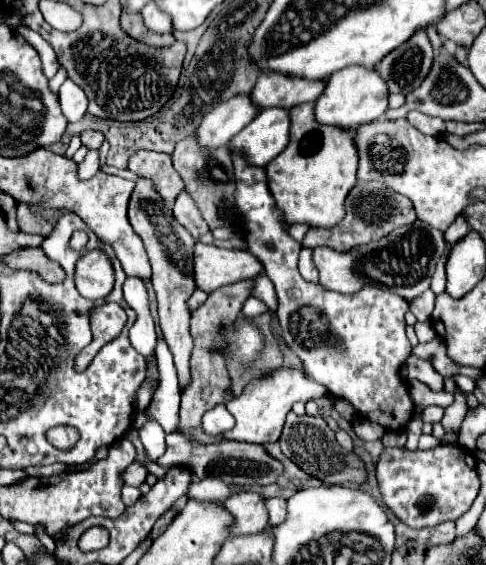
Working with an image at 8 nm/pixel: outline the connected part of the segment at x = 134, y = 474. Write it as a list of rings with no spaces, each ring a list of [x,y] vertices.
[[[130,464],[130,466],[124,470],[122,480],[124,480],[124,484],[128,484],[128,486],[140,486],[140,484],[144,482],[146,474],[148,474],[148,472],[146,472],[144,466],[140,466],[140,464]]]

